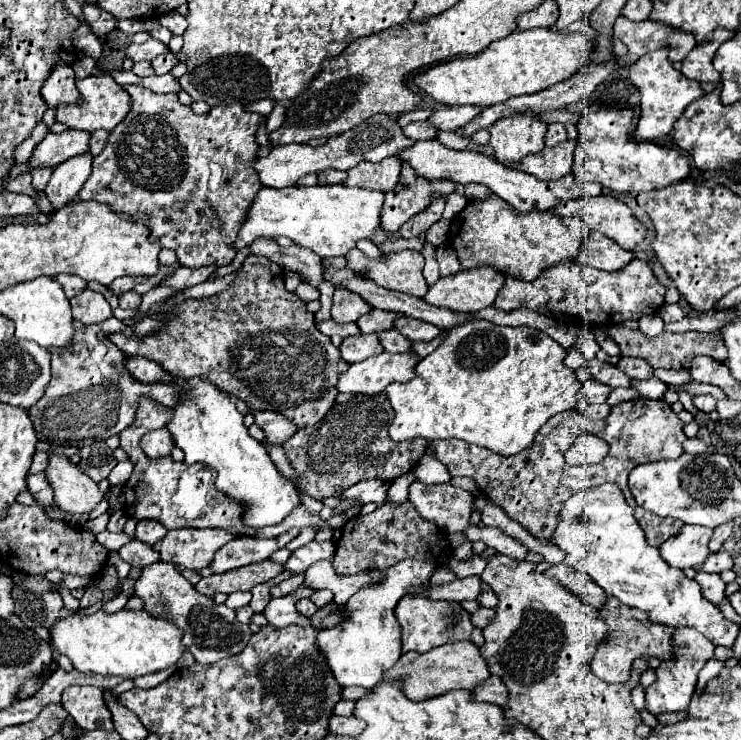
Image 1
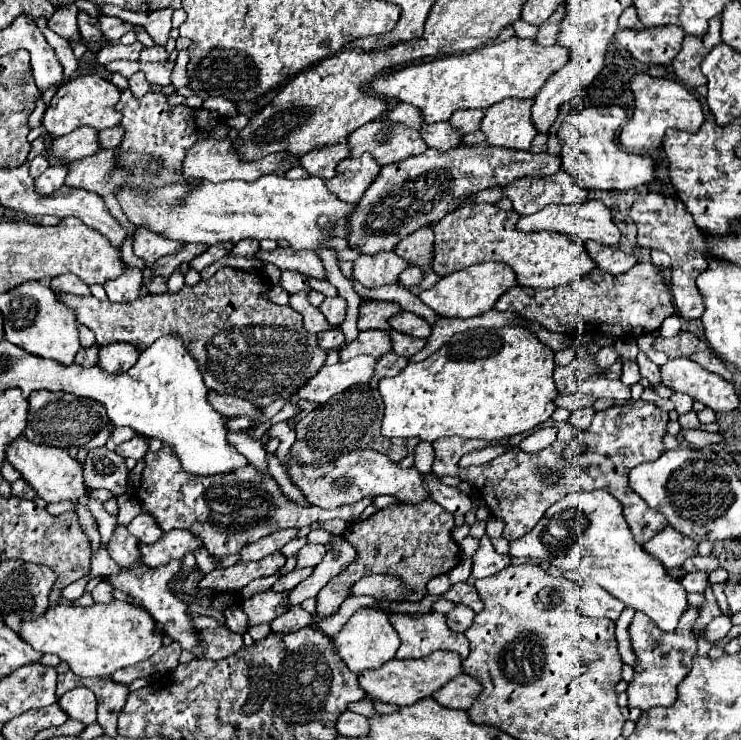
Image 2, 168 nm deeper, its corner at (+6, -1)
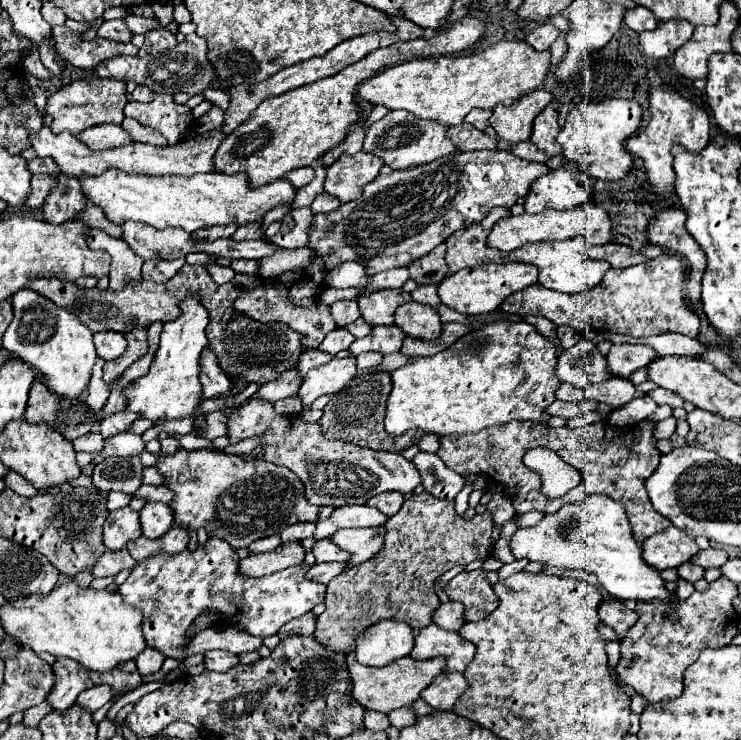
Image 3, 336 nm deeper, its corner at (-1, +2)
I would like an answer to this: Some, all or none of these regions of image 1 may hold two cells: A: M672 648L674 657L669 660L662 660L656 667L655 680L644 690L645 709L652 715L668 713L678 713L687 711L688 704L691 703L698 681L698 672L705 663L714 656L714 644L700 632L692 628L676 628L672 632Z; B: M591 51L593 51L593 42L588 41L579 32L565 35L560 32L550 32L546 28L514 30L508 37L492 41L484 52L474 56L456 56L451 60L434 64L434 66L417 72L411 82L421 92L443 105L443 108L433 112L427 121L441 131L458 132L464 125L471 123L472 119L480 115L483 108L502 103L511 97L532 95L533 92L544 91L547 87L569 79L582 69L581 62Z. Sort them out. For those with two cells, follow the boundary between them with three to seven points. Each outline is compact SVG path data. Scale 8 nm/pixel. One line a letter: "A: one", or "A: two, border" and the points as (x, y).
A: one
B: two, border (443, 106), (476, 105), (482, 108)

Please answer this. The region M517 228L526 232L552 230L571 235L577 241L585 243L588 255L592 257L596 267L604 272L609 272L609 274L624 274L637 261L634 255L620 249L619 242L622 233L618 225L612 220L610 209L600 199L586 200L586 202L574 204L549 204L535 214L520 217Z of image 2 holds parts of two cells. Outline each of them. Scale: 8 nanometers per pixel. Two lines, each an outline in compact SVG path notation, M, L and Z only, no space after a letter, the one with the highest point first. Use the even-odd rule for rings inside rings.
M600 199L586 200L586 202L574 204L549 204L535 214L520 217L517 228L526 232L552 230L571 235L582 243L596 241L596 243L612 247L619 247L622 237L618 225L612 220L610 209Z
M586 241L585 247L596 267L609 274L624 274L637 261L634 255L622 251L620 247L605 246L596 241Z

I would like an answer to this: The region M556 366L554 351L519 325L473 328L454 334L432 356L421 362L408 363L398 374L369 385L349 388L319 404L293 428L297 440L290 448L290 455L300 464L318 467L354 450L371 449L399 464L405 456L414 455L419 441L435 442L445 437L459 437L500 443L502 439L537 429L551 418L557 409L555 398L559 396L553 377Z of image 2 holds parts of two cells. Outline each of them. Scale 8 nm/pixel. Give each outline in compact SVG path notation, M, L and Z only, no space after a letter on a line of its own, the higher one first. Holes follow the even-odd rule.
M519 325L504 326L502 328L473 328L454 334L450 341L432 353L432 356L428 356L421 362L410 362L398 374L381 378L379 382L376 382L384 408L381 434L385 438L392 439L417 437L419 441L425 442L435 442L445 437L459 437L462 439L485 440L485 442L489 443L500 443L502 439L510 438L523 432L530 432L533 429L537 429L545 420L551 418L550 416L557 409L555 398L559 396L559 392L553 377L556 366L554 351L542 344L530 330Z
M376 382L349 388L341 395L319 404L315 410L298 421L296 428L293 428L297 440L290 448L290 455L300 464L318 467L354 450L371 449L382 452L391 457L394 463L399 464L405 456L414 455L419 439L385 438L381 434L383 415L383 400Z

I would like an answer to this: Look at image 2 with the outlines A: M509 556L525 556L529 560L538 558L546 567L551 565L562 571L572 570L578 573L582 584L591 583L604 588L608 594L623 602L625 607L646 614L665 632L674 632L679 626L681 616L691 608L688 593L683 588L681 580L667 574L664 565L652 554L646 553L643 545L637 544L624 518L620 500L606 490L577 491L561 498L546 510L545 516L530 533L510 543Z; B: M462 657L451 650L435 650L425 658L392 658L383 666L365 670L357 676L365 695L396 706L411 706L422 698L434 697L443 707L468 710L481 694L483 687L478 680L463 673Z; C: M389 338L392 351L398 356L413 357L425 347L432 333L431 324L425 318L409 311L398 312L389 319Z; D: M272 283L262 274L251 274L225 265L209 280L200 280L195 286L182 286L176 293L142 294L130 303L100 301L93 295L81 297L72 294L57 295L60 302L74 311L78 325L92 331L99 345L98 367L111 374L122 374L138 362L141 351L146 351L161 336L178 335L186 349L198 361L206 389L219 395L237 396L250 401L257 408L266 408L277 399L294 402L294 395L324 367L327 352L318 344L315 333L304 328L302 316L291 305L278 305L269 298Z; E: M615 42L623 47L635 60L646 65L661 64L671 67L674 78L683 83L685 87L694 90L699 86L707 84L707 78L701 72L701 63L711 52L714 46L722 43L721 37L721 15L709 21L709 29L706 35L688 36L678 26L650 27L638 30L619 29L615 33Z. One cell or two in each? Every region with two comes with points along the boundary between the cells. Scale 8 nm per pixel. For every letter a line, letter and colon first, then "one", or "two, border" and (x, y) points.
A: one
B: two, border (463, 673), (456, 675), (446, 682), (433, 696)
C: two, border (391, 329), (393, 328), (402, 333), (426, 339)
D: two, border (99, 346), (122, 341), (131, 343), (140, 351)
E: two, border (685, 35), (681, 48), (670, 62), (670, 65)

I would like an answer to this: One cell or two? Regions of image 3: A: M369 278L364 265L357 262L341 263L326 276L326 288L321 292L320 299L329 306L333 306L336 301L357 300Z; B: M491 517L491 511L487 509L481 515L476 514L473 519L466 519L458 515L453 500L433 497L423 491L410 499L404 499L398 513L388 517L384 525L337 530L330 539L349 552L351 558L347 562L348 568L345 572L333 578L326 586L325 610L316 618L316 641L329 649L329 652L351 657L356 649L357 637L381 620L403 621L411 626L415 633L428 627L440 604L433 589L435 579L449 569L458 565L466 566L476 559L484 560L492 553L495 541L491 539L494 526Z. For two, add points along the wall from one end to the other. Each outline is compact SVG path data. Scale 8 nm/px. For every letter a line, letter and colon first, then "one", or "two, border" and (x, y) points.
A: two, border (326, 287), (354, 287), (359, 290)
B: two, border (385, 524), (384, 540), (379, 550), (367, 560), (348, 567)

